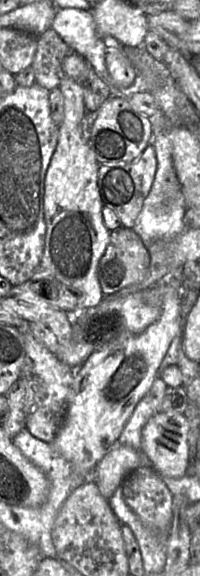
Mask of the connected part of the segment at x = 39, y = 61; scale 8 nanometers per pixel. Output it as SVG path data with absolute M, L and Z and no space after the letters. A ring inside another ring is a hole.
M52 26L37 38L37 42L30 67L34 71L35 84L49 91L59 87L64 77L62 62L70 53L76 52L89 62L83 54L71 48Z

